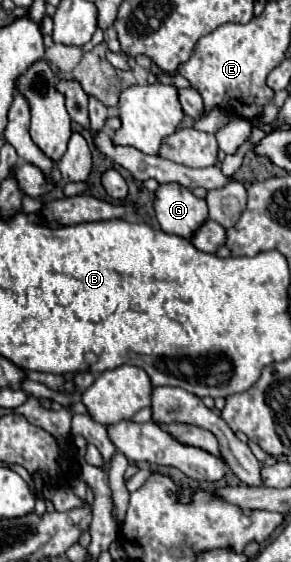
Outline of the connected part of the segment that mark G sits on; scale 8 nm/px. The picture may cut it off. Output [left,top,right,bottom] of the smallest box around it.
[154,182,208,238]

